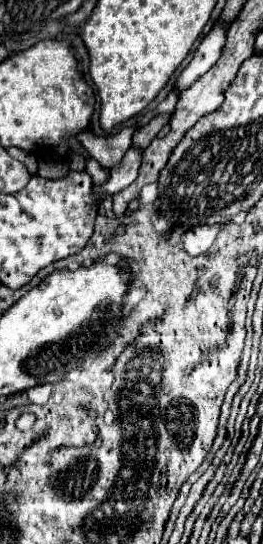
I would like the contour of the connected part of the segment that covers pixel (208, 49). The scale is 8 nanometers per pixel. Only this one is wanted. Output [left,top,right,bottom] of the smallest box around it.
[175,21,229,91]

